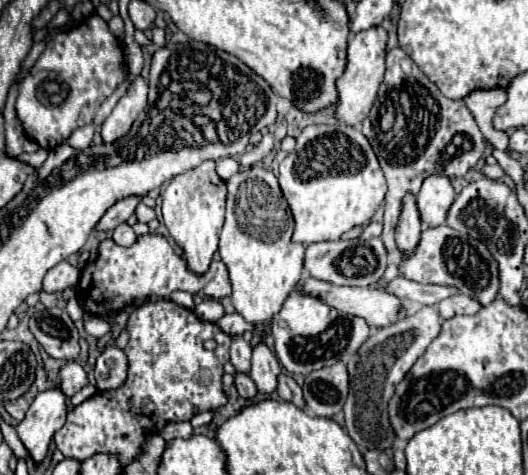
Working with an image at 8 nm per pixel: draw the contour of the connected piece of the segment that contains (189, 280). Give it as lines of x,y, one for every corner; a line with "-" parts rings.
151,232
137,236
135,244
127,248
117,246
111,238
99,242
97,258
81,270
81,278
77,282
77,298
83,310
101,318
125,310
127,306
141,304
149,298
169,298
169,294
175,290
185,290
209,298
225,298
231,294
231,282
221,260
213,260
205,274
195,274
187,268
185,258
177,256
161,234

